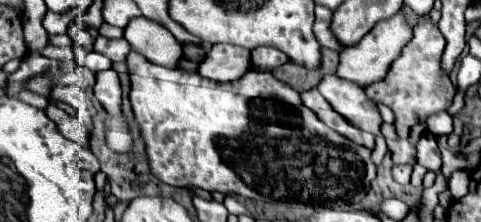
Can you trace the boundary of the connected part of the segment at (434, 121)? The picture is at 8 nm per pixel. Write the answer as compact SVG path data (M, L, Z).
M438 112L434 116L428 118L428 130L434 136L442 136L442 134L450 134L452 132L452 118L446 112Z

